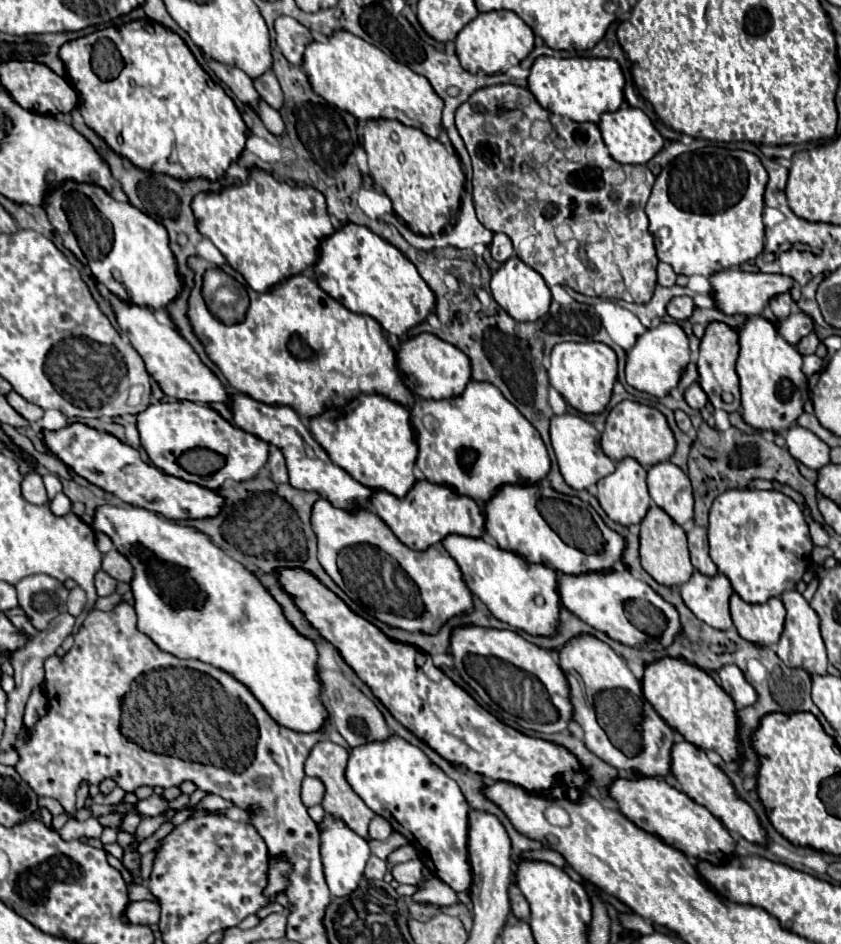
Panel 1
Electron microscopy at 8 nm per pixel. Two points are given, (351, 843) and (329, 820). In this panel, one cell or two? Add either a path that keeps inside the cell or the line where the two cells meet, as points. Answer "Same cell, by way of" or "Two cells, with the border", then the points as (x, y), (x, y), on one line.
Same cell, by way of (340, 832)

